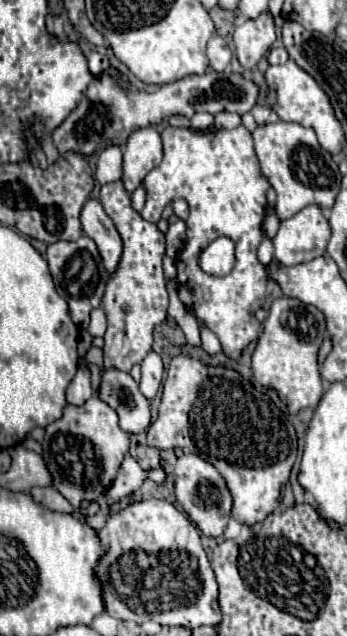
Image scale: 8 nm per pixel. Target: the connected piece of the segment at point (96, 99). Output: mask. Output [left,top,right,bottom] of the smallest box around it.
[52,71,260,157]

